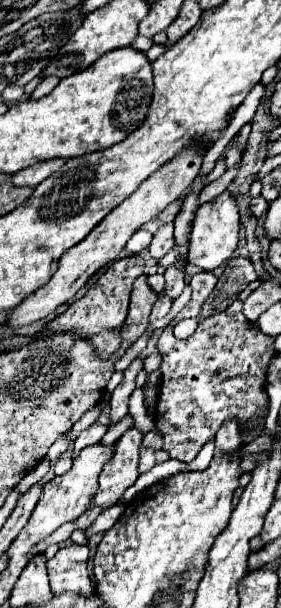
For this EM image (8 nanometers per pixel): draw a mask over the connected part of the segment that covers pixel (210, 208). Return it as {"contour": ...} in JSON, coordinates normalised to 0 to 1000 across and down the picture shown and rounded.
{"contour":[[[815,316],[779,319],[765,329],[715,336],[694,349],[687,378],[673,391],[673,421],[665,431],[715,441],[715,444],[765,444],[772,438],[801,434],[843,408],[851,398],[851,342]]]}

